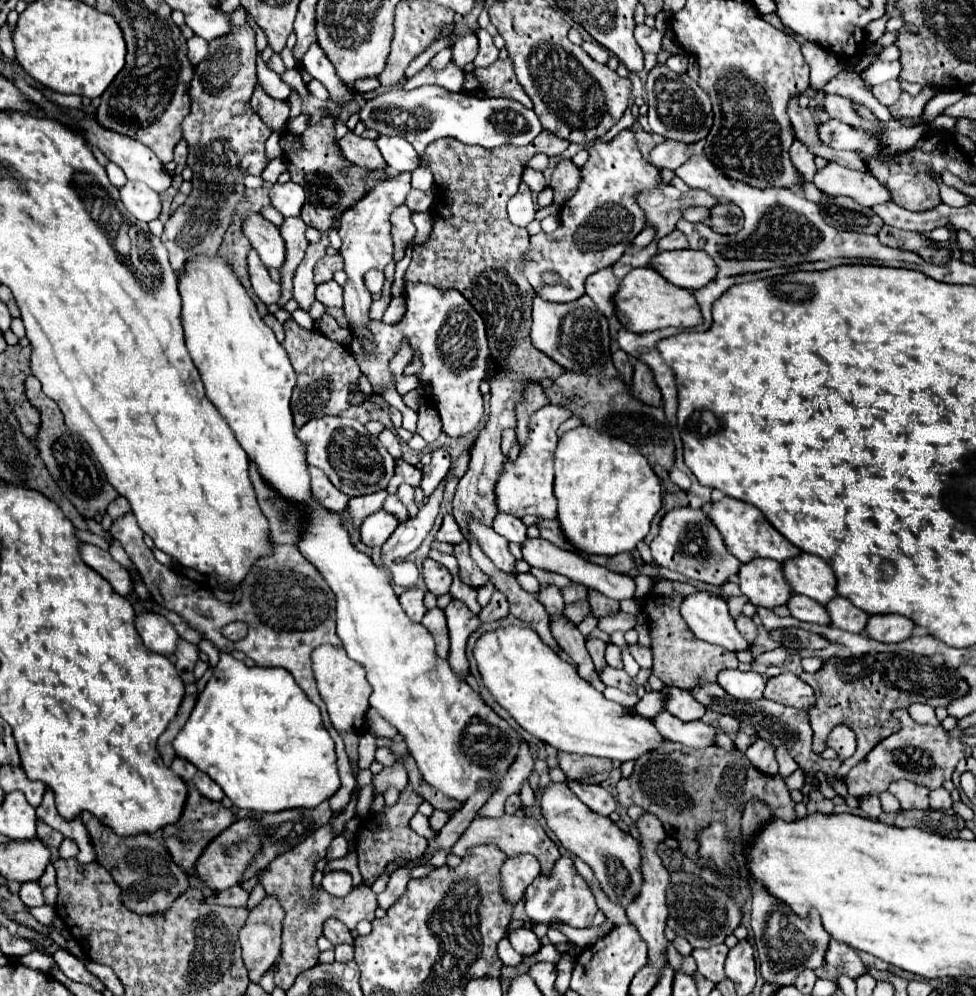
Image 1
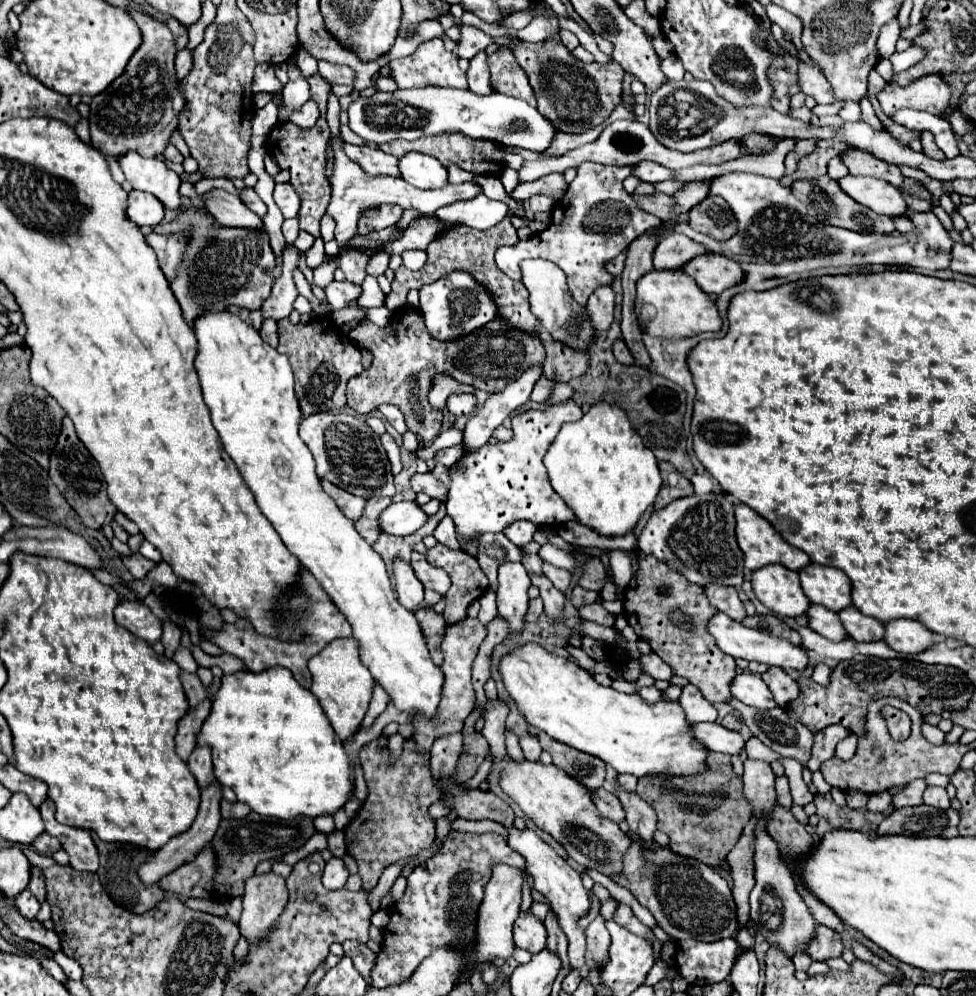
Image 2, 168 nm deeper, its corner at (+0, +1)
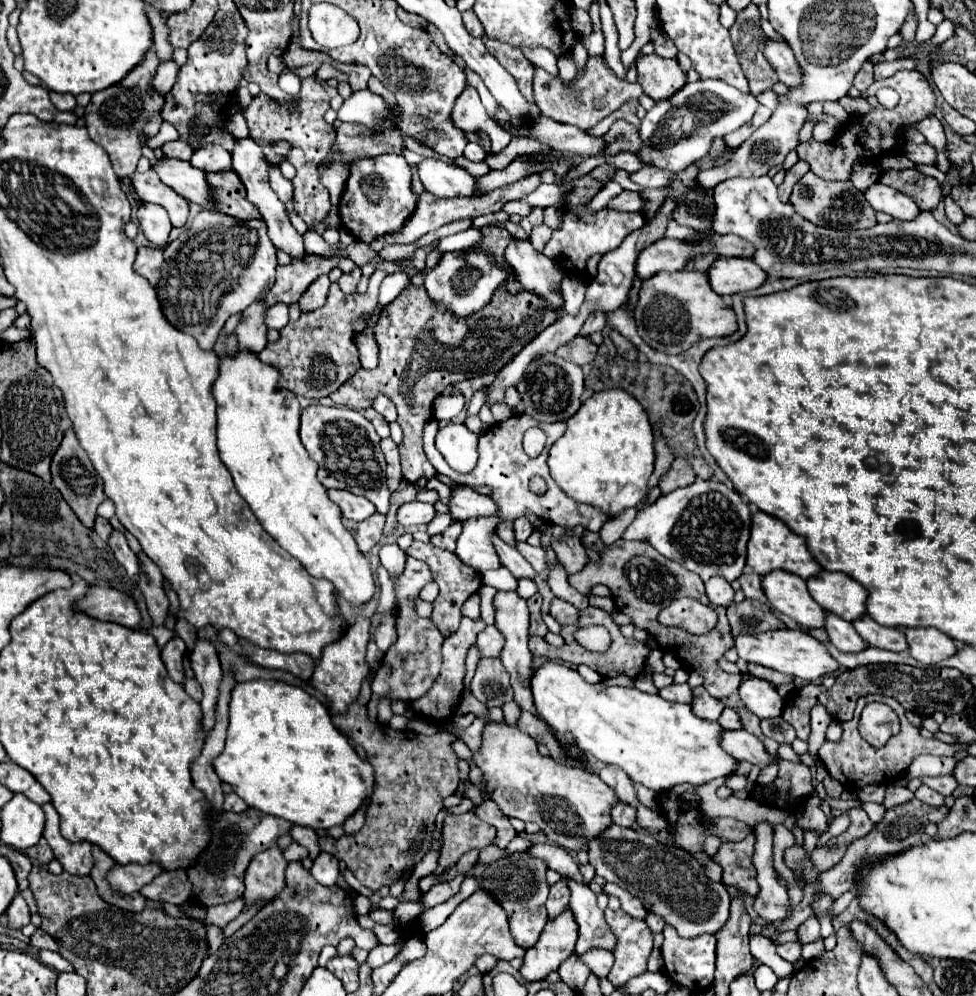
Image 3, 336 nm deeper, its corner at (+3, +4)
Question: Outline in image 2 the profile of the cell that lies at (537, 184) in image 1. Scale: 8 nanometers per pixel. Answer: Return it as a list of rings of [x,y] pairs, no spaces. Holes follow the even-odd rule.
[[[532,196],[528,204],[530,204],[534,214],[536,212],[552,212],[552,208],[554,208],[554,200],[550,200],[546,196]]]

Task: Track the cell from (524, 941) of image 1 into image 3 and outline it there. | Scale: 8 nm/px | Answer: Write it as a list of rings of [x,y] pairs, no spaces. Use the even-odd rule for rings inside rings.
[[[513,853],[505,859],[499,859],[491,865],[479,865],[469,875],[487,875],[483,881],[483,887],[493,893],[493,897],[503,905],[503,909],[509,915],[509,927],[515,943],[523,949],[531,949],[535,941],[539,939],[545,923],[547,923],[547,911],[545,901],[549,895],[549,885],[545,881],[547,865],[541,859],[533,859],[525,853]]]

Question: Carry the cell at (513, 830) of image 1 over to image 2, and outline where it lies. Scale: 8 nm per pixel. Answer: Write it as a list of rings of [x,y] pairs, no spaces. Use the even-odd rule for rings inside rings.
[[[508,828],[508,832],[510,832],[508,846],[526,858],[526,864],[528,864],[526,872],[536,880],[536,890],[548,898],[552,912],[556,912],[558,922],[562,924],[562,930],[568,936],[568,960],[572,968],[580,968],[584,964],[584,952],[586,952],[586,930],[578,926],[578,920],[586,916],[590,908],[590,898],[586,888],[582,886],[580,874],[564,858],[560,858],[546,842],[542,842],[536,836],[536,832],[532,832],[530,828],[526,830]]]

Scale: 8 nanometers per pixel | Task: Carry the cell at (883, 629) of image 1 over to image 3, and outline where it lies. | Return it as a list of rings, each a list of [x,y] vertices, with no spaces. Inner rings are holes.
[[[935,627],[905,629],[905,637],[909,645],[909,655],[923,665],[935,665],[957,651],[953,639]]]

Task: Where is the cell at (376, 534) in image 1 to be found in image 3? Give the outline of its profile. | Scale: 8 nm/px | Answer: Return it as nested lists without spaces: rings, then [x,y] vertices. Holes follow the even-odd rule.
[[[411,501],[397,509],[397,523],[403,527],[415,527],[415,525],[429,523],[433,515],[435,515],[435,507],[431,503]]]

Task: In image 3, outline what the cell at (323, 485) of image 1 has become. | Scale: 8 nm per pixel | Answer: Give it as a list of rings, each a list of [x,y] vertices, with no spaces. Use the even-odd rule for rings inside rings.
[[[331,489],[329,497],[331,497],[331,501],[335,501],[341,507],[343,517],[347,517],[347,519],[363,521],[375,513],[375,507],[365,497],[359,497],[359,495],[347,493],[347,491],[339,491],[339,489]]]

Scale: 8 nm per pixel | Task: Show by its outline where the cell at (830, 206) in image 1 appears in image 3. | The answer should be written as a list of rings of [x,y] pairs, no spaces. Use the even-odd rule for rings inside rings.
[[[813,171],[805,173],[801,177],[791,193],[791,203],[795,205],[795,211],[805,217],[807,221],[821,225],[821,227],[833,227],[833,229],[869,229],[877,225],[877,211],[867,205],[863,193],[853,187],[851,181],[823,181]]]

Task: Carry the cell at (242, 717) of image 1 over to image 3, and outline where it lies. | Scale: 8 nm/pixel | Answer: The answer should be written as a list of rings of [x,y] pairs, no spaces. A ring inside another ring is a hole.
[[[273,679],[245,681],[233,687],[229,701],[227,741],[223,753],[213,761],[213,767],[221,781],[229,783],[249,807],[311,829],[343,825],[343,821],[363,803],[367,791],[373,789],[371,765],[361,761],[349,741],[335,729],[323,703],[297,685]]]

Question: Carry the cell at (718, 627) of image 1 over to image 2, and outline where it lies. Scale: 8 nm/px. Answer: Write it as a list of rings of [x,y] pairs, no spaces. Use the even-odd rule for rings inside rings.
[[[718,612],[710,624],[710,634],[714,636],[718,648],[722,648],[722,652],[730,654],[732,658],[744,658],[744,660],[754,660],[754,662],[762,662],[768,666],[778,666],[782,670],[806,670],[808,668],[808,652],[802,646],[792,644],[790,640],[784,638],[776,638],[770,634],[764,634],[760,630],[752,630],[742,626],[740,622],[734,622],[732,618],[728,618],[726,614]]]

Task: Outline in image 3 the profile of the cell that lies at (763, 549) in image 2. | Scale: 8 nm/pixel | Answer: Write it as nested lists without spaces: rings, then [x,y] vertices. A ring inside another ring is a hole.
[[[757,511],[751,515],[751,537],[747,541],[747,563],[759,575],[765,575],[773,569],[783,569],[783,571],[789,571],[789,573],[795,573],[795,575],[807,579],[821,571],[821,565],[815,563],[815,559],[807,551],[805,539],[791,533],[783,521],[771,517],[763,511]]]

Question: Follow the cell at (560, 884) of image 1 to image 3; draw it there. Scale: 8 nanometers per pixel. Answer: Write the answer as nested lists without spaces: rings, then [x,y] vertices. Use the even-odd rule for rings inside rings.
[[[591,949],[583,955],[579,955],[579,959],[597,975],[597,977],[607,977],[607,973],[613,967],[613,953],[607,949]]]

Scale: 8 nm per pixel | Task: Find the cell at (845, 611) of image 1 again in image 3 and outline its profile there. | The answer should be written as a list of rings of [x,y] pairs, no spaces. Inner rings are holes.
[[[869,615],[855,619],[853,627],[863,637],[863,641],[867,641],[867,645],[871,645],[871,647],[881,647],[881,649],[889,649],[889,651],[907,649],[907,641],[905,641],[905,635],[901,629],[883,627],[879,623],[875,623]]]

